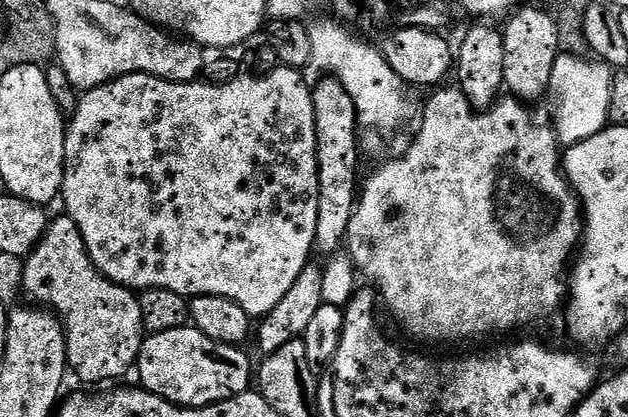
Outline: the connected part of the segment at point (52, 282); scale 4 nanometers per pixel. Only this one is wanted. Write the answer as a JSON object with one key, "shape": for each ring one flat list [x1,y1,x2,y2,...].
{"shape":[[67,215,61,217,53,217,50,220,49,228,41,242,28,257,24,258,24,273,22,275,22,286,24,292,29,292,34,297,34,302,40,303,42,306,48,307,59,318,65,331,65,352,67,354,67,365,73,373,81,381,86,381,89,385,97,385,100,381,113,381,116,377,121,377,125,372,132,370,137,363,137,357,141,353,141,345,147,336,145,332,145,324,143,323,143,311,138,294,134,290,127,289,123,285,116,285,113,281,107,280,100,271,95,267,95,263,91,259,91,255,87,251,87,247,83,243,83,235,79,231,77,224]]}

